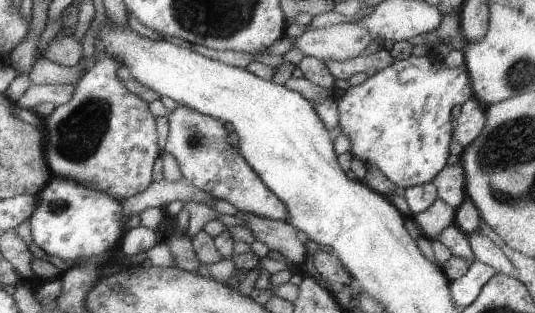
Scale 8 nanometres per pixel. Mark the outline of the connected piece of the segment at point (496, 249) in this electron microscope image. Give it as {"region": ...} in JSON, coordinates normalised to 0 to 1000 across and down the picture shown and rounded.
{"region":[[[897,738],[884,741],[875,757],[890,834],[923,853],[933,872],[964,885],[961,843],[946,821],[935,786],[925,783],[912,754],[897,748]]]}

